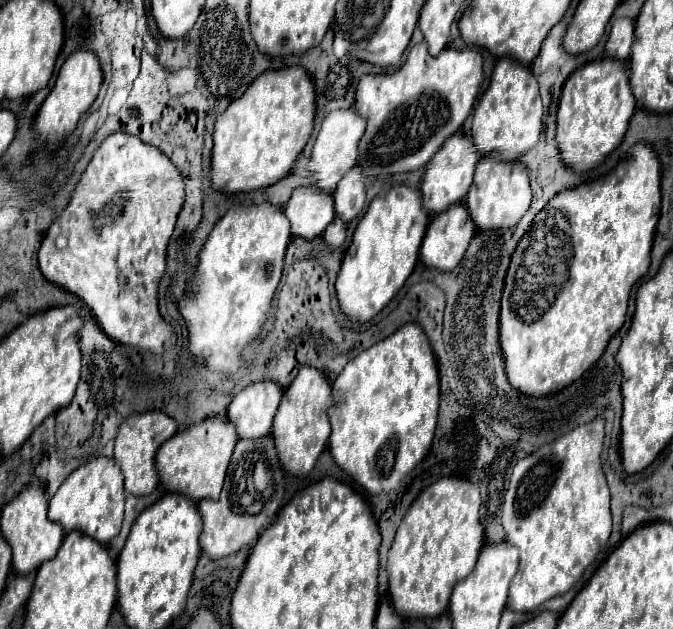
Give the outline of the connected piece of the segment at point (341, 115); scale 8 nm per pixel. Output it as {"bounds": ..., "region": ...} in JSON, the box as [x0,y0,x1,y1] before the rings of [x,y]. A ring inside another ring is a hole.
{"bounds":[308,110,366,194],"region":[[[338,110],[338,112],[330,112],[324,122],[322,128],[318,132],[318,138],[314,142],[312,148],[312,156],[308,162],[308,170],[310,170],[310,178],[314,180],[314,186],[318,186],[320,190],[332,194],[338,186],[338,182],[344,178],[344,174],[356,166],[356,158],[358,158],[358,142],[362,138],[366,130],[366,120],[360,118],[356,114],[356,110]]]}

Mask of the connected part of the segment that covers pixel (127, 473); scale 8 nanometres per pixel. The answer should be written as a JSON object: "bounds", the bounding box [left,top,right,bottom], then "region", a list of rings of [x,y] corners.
{"bounds":[114,410,176,496],"region":[[[160,410],[132,414],[122,422],[122,426],[116,434],[114,460],[116,460],[116,464],[120,464],[120,468],[124,472],[124,478],[126,478],[124,486],[126,486],[128,494],[146,496],[158,486],[158,472],[154,468],[154,456],[156,456],[156,450],[162,446],[162,442],[166,442],[174,434],[176,434],[176,422]]]}

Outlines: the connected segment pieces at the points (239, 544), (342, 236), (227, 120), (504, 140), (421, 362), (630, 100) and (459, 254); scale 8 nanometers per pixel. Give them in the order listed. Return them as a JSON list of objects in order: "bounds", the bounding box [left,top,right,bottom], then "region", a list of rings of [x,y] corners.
[{"bounds":[198,436,284,560],"region":[[[264,436],[264,438],[258,438],[258,440],[238,440],[234,456],[232,456],[230,466],[228,466],[222,496],[216,502],[202,500],[198,504],[202,522],[204,522],[204,528],[202,528],[202,534],[200,534],[202,552],[208,558],[218,560],[218,558],[236,554],[244,546],[254,546],[260,532],[274,522],[274,518],[276,518],[276,514],[278,514],[278,510],[282,506],[282,498],[284,498],[284,470],[280,468],[272,436]]]},{"bounds":[324,216,346,248],"region":[[[336,216],[332,222],[330,222],[330,226],[326,228],[326,232],[324,232],[324,242],[328,244],[328,246],[332,246],[332,248],[342,248],[342,244],[344,244],[344,240],[346,240],[346,224]]]},{"bounds":[212,66,314,194],"region":[[[300,66],[266,70],[216,120],[212,148],[212,188],[238,194],[282,180],[306,146],[314,126],[314,84]]]},{"bounds":[472,58,544,162],"region":[[[502,58],[494,66],[490,86],[476,104],[472,116],[472,140],[478,152],[484,152],[484,156],[488,156],[488,152],[500,152],[498,156],[504,162],[518,160],[524,152],[538,144],[542,132],[542,116],[544,110],[534,74],[516,60]]]},{"bounds":[328,322,438,496],"region":[[[410,322],[398,328],[388,338],[376,342],[368,350],[362,350],[354,360],[346,364],[342,374],[334,380],[332,394],[332,434],[328,446],[334,462],[374,496],[388,494],[390,490],[398,488],[402,478],[428,454],[438,418],[438,364],[424,330],[416,322]]]},{"bounds":[556,58,636,172],"region":[[[604,58],[578,68],[566,80],[558,106],[556,142],[564,164],[576,172],[586,172],[600,166],[606,156],[622,142],[634,108],[636,100],[622,62]]]},{"bounds":[420,204,476,272],"region":[[[454,204],[444,214],[432,218],[420,246],[420,260],[440,272],[450,272],[464,258],[474,234],[476,228],[468,210],[462,204]]]}]

